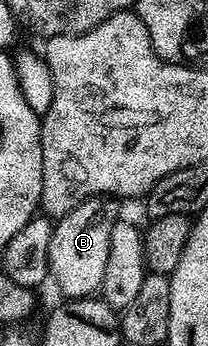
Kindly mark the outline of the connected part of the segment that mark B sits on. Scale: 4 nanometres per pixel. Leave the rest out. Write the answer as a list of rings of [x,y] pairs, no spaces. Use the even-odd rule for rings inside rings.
[[[112,197],[89,198],[83,204],[71,208],[62,218],[56,219],[49,245],[49,278],[65,293],[66,299],[88,298],[101,288],[103,272],[107,272],[107,252],[111,248],[111,228],[119,221],[118,203]]]

